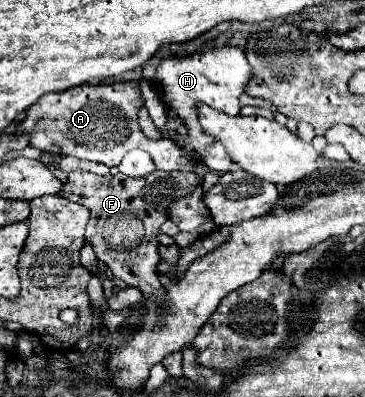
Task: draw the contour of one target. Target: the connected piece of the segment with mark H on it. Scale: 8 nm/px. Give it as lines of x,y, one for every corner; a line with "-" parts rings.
239,47
205,49
193,57
163,61
157,69
155,87
161,95
161,99
169,107
171,129
179,131
179,137
175,139
175,143
183,147
192,157
197,157
197,161
202,161
201,157
203,157
205,149
215,140
208,138
208,135
201,129
197,111
195,111
195,103
201,101
217,111
223,111
229,115
239,115
239,111
241,111
239,95
245,91
251,77
253,77
251,65
247,63
245,51

